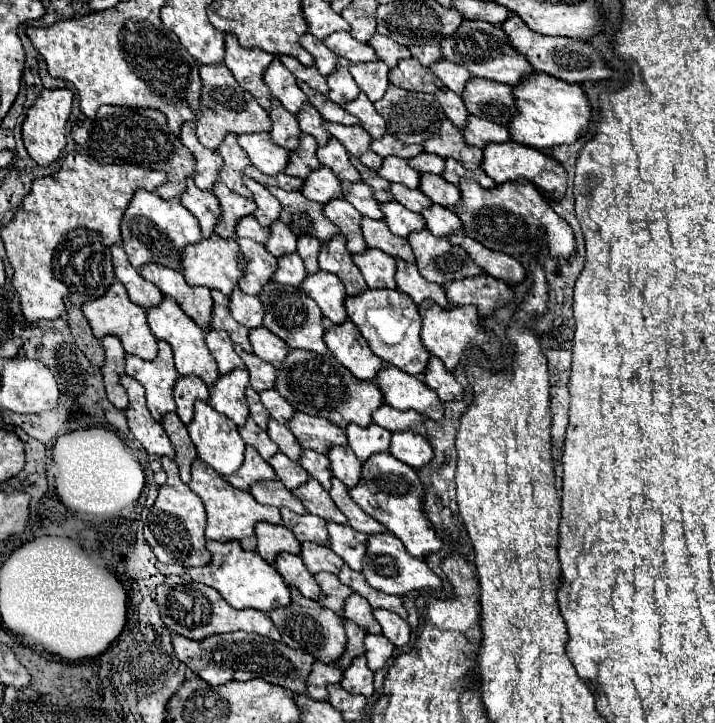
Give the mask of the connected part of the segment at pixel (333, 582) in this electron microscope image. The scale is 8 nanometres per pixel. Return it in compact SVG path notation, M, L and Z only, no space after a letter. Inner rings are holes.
M316 573L314 579L316 579L316 583L322 589L322 593L320 593L320 597L316 601L322 607L332 609L334 613L342 613L344 601L346 601L346 597L352 595L352 589L346 587L346 585L342 585L338 581L338 577L336 575L330 575L330 573Z

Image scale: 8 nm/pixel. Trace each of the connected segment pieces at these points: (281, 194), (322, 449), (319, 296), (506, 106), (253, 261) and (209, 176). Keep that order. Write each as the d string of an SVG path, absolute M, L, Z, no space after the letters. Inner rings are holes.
M266 187L282 205L280 219L296 233L296 235L312 235L320 241L328 241L340 233L336 225L326 221L322 215L322 205L306 199L300 191L282 191L280 187Z
M296 413L288 421L288 429L304 449L312 449L318 453L328 453L328 449L334 445L348 445L344 431L330 421L324 421L322 417Z
M318 271L318 273L306 275L306 281L302 281L300 289L318 303L322 315L328 317L332 323L338 325L346 321L346 307L344 307L346 293L338 277L326 271Z
M472 77L466 83L462 101L470 115L488 119L498 125L508 125L512 119L512 113L516 111L510 85L502 85L502 83L486 81L478 77Z
M238 239L238 245L246 261L246 273L238 279L238 287L246 295L258 295L276 271L276 257L270 255L264 245L250 239Z
M184 123L182 125L182 131L180 131L180 141L190 149L190 153L194 155L196 159L196 167L194 167L194 173L192 173L192 179L196 183L196 187L204 189L204 191L210 191L212 185L218 181L218 171L220 167L224 165L222 163L222 157L212 151L212 149L206 149L194 135L194 129L192 129L192 123Z

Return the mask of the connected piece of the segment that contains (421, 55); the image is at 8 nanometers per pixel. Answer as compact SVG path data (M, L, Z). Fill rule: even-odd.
M424 45L424 47L408 47L412 57L416 57L422 65L430 65L434 61L440 61L442 59L442 53L440 53L440 47L438 45Z

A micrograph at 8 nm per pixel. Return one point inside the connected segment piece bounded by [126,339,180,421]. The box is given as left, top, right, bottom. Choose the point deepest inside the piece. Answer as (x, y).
(158, 377)

